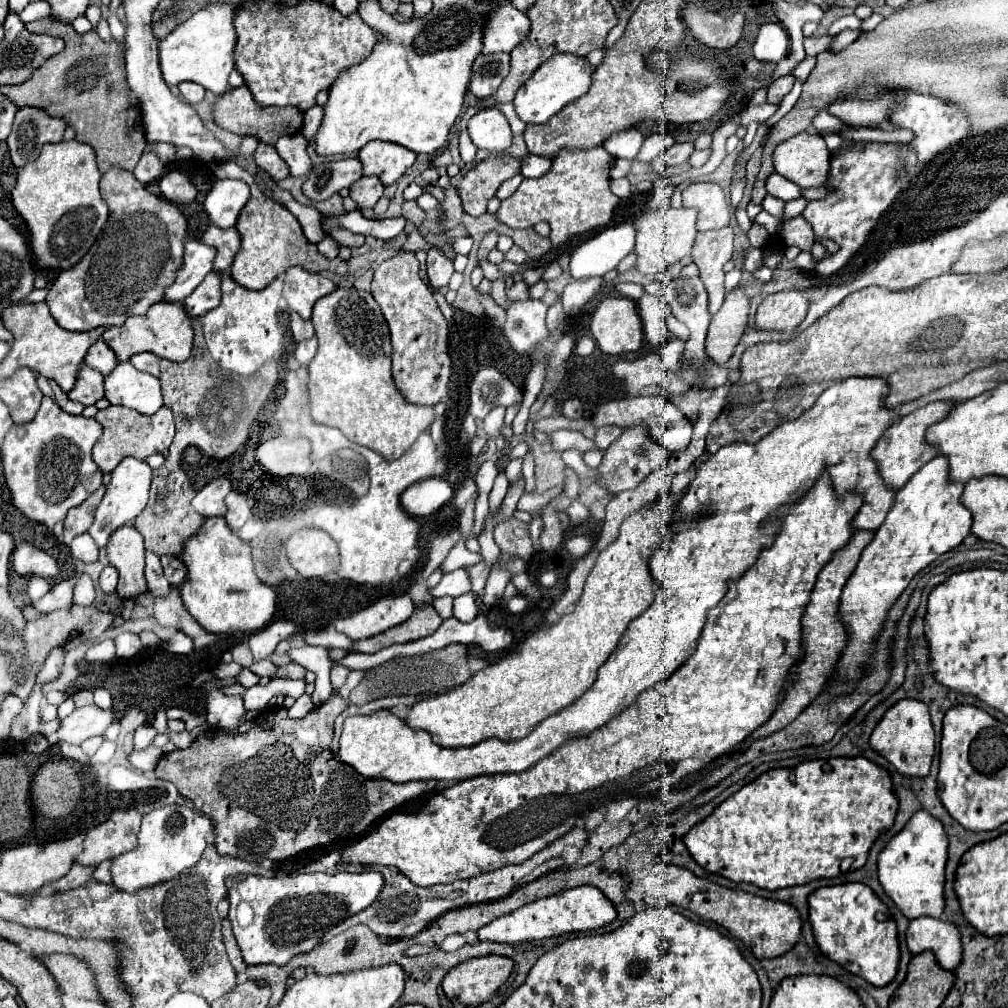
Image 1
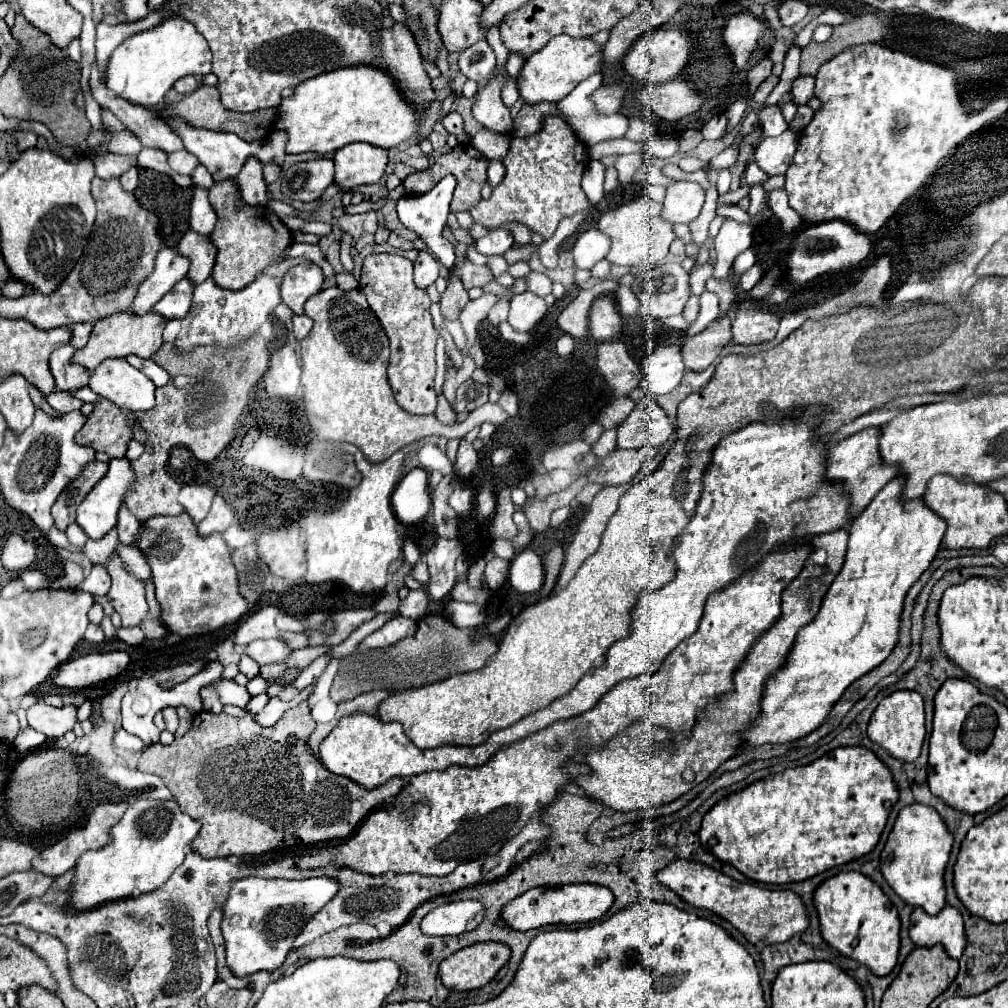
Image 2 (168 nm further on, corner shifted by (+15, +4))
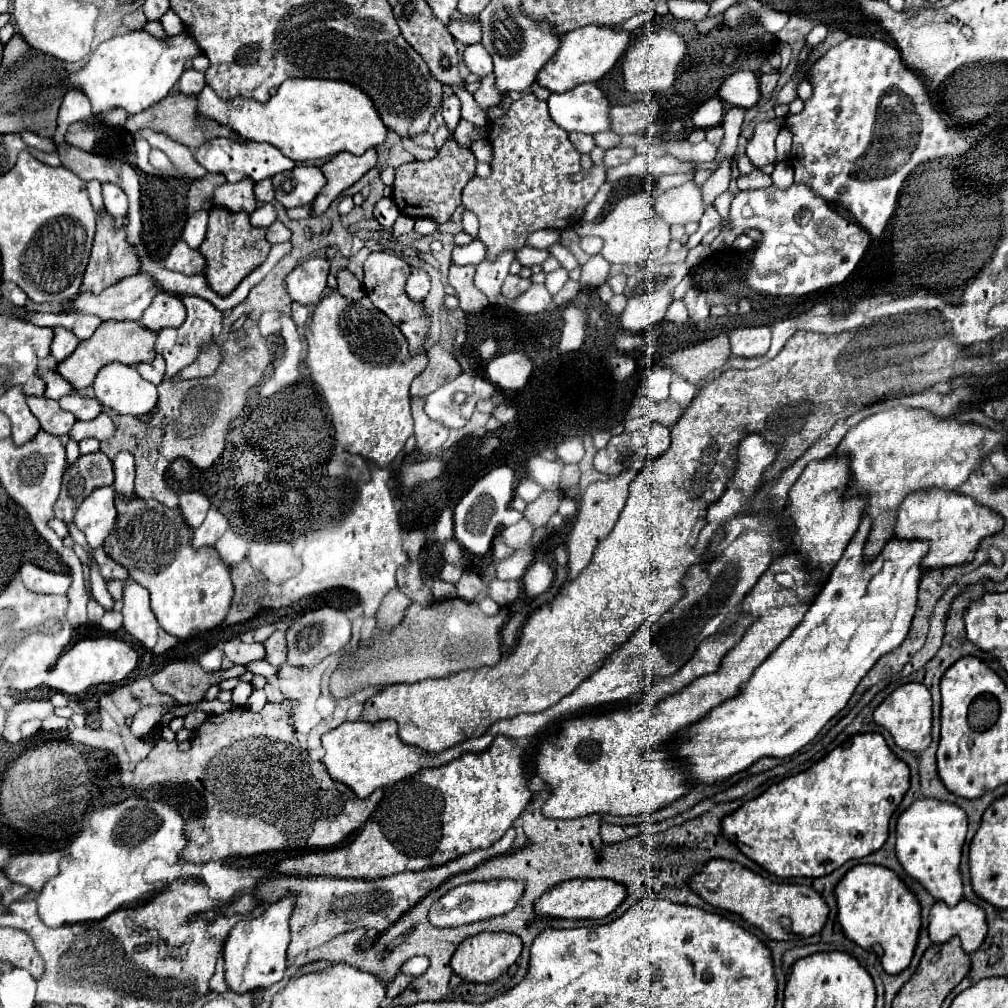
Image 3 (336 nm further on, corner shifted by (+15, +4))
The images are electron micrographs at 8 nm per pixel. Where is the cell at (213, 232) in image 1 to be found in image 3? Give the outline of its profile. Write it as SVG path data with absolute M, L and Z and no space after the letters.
M182 239L172 247L170 255L166 257L166 269L178 271L184 275L198 275L206 271L206 259L198 249L188 247Z

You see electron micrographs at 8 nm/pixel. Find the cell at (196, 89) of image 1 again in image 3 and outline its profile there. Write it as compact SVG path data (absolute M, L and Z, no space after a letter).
M188 69L182 73L180 81L178 81L178 89L184 95L198 95L202 91L202 87L206 85L204 81L204 73L196 71L196 69Z

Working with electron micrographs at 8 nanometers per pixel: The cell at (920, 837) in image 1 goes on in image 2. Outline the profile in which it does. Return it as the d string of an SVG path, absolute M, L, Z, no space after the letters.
M908 805L898 817L882 851L882 875L888 885L912 907L922 907L926 913L936 915L946 905L944 871L952 851L952 833L944 819L930 805Z

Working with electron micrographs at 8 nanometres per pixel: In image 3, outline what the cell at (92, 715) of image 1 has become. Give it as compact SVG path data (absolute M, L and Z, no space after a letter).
M20 701L16 703L10 713L8 713L8 727L4 731L4 739L16 743L16 725L30 721L30 719L40 719L44 721L46 717L54 715L54 707L50 701Z

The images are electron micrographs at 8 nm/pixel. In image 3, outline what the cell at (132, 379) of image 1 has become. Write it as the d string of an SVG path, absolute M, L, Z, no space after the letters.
M104 365L94 379L96 399L118 415L146 415L158 403L156 385L142 379L134 365Z

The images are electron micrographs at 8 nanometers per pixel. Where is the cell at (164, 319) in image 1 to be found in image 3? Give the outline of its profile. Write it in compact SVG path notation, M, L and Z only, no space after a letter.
M106 321L96 329L96 333L90 339L80 341L76 351L58 365L58 373L64 379L68 379L72 383L72 387L78 391L78 389L92 385L100 367L104 367L108 363L120 361L126 365L136 365L140 361L152 361L156 355L154 343L156 343L156 333L142 327L136 321Z

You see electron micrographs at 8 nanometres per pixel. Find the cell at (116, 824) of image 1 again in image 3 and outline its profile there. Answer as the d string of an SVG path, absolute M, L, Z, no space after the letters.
M44 851L44 853L20 853L4 869L10 881L40 891L44 883L60 871L60 861L68 857L66 851Z

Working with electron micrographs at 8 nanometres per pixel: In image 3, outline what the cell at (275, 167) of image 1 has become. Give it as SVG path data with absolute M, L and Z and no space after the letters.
M246 177L244 181L236 181L236 183L230 183L230 185L216 187L212 205L226 207L234 213L236 211L252 213L258 207L258 201L254 197L254 181L248 181L248 177Z

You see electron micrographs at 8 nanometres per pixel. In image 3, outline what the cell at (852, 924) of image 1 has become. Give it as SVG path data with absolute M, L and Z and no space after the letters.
M856 865L834 887L834 899L842 933L866 951L880 947L880 963L888 975L896 975L910 965L920 931L920 905L896 873L880 865Z

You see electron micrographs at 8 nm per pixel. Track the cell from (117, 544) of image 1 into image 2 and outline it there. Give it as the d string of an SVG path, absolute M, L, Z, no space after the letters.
M114 555L106 569L112 577L112 587L108 591L108 599L110 599L112 607L120 613L122 625L140 625L148 617L144 583L136 581L136 577L126 573L124 565L120 565L120 561L116 561Z

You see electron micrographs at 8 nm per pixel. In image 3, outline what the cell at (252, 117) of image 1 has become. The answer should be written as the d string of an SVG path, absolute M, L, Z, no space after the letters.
M182 93L168 95L164 101L160 101L160 105L152 105L152 109L146 109L144 113L138 113L136 117L128 117L124 127L128 131L148 127L152 131L166 133L168 137L172 137L174 141L178 141L186 147L200 147L202 141L210 141L214 137L236 139L236 133L232 133L232 129L228 129L228 125L220 125L218 121L208 121L198 115L198 97L190 97L190 95L182 95Z

